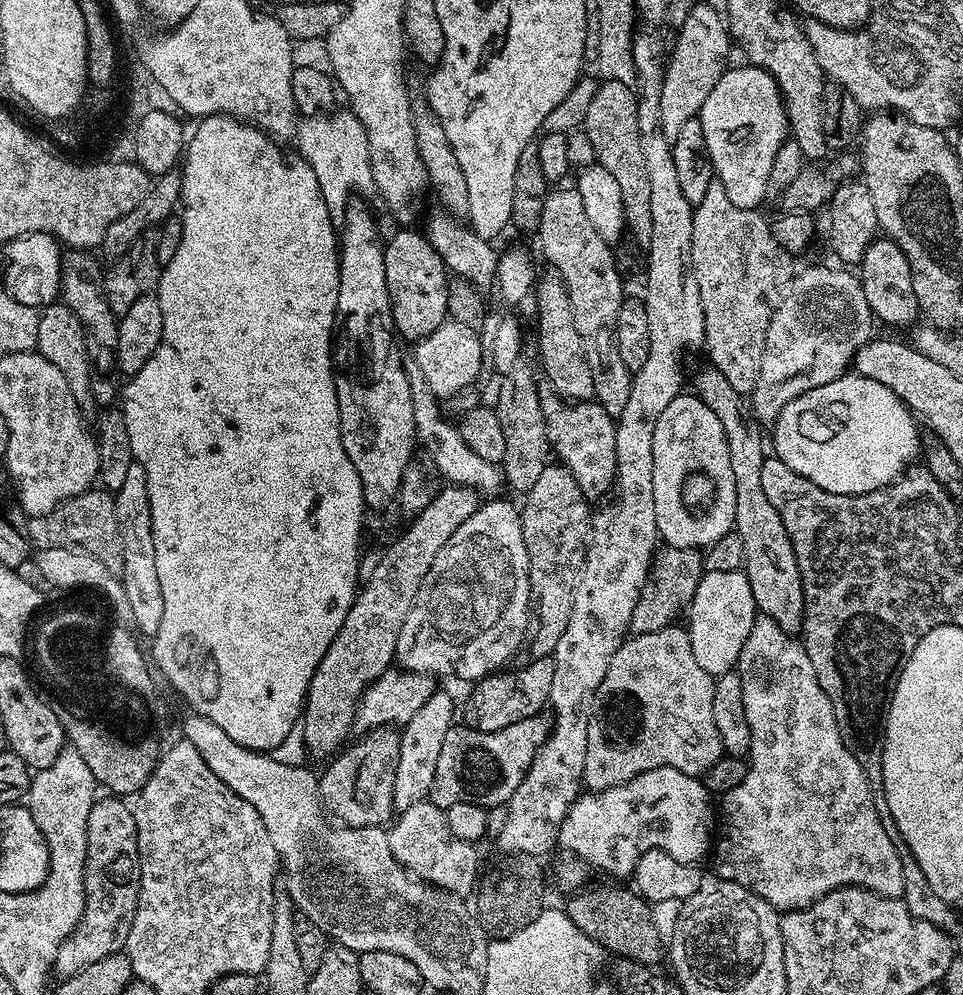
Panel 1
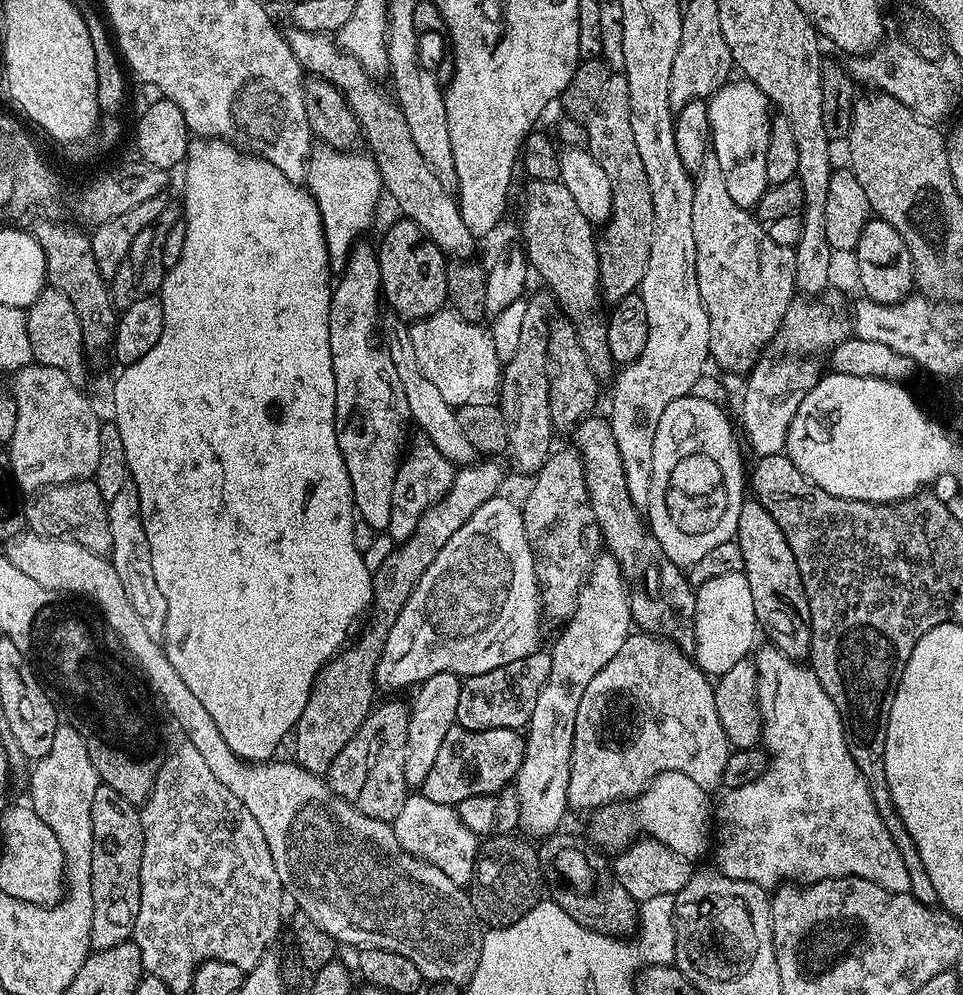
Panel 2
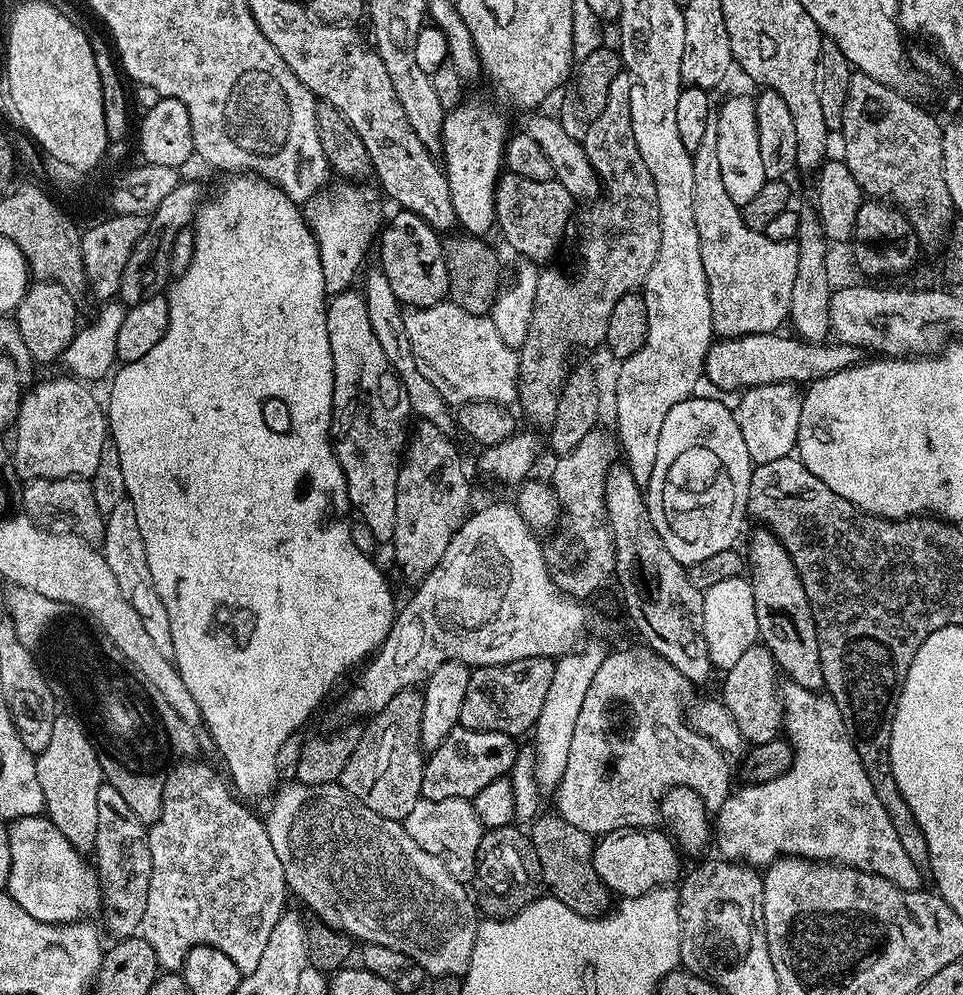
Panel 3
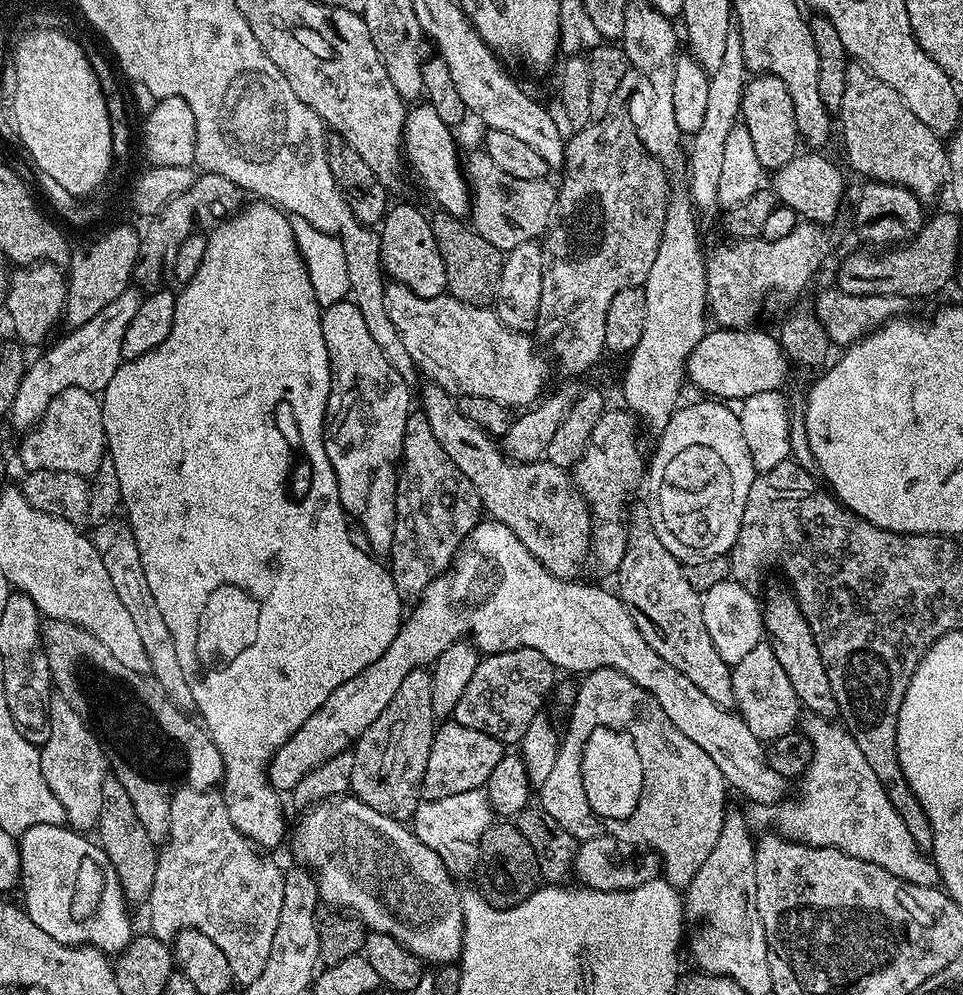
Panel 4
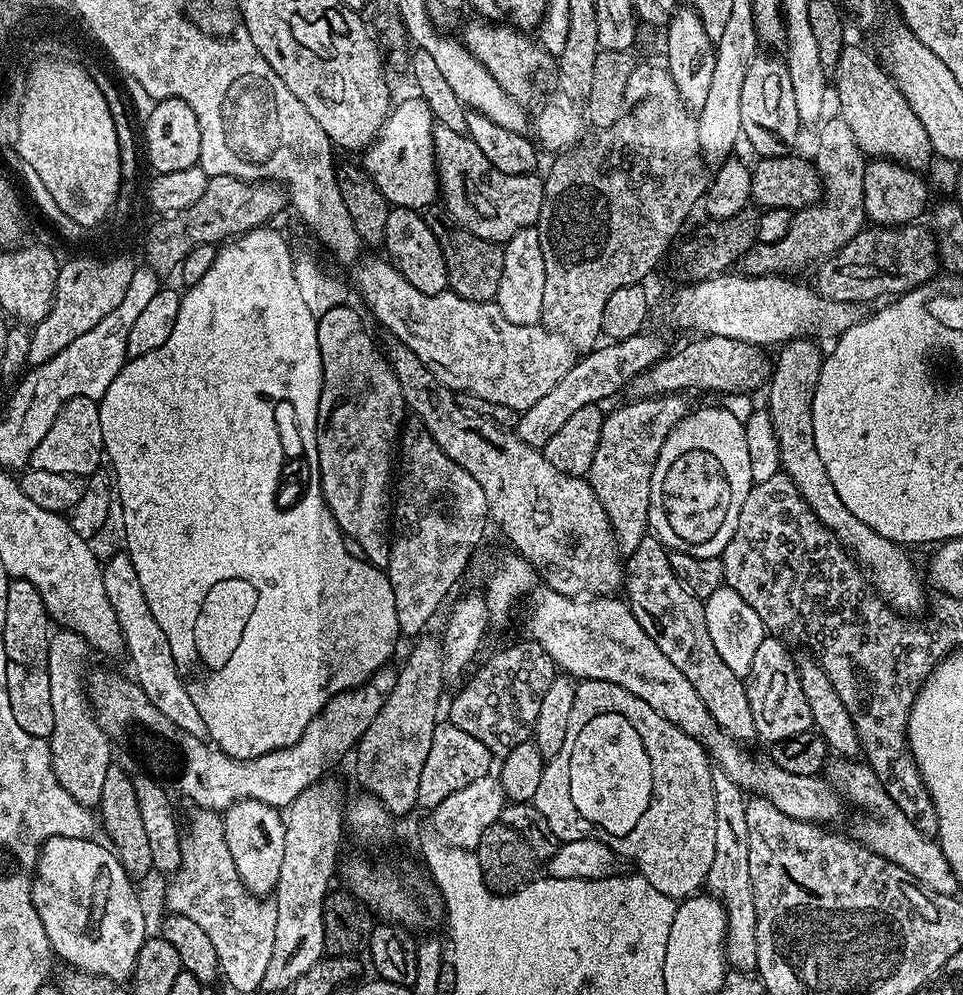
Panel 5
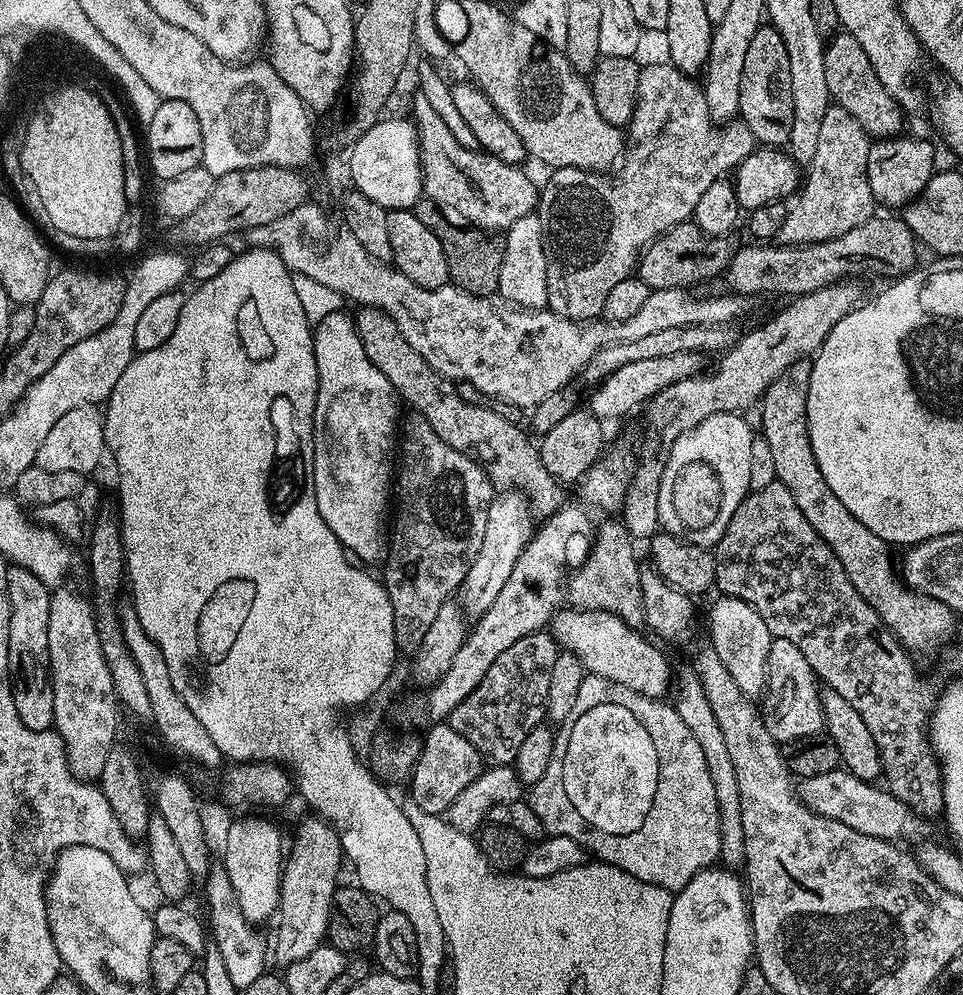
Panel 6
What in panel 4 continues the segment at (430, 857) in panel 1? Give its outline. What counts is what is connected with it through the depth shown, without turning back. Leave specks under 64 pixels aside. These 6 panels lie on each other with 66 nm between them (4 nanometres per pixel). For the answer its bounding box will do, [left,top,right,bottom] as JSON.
[410,788,494,878]

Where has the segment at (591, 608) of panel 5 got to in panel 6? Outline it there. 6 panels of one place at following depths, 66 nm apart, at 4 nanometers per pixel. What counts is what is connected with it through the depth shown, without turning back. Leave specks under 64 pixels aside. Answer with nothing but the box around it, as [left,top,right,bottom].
[550,610,925,842]

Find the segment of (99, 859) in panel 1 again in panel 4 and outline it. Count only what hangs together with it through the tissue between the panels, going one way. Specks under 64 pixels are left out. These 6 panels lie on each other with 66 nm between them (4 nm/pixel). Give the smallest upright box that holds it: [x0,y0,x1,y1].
[98,774,158,906]

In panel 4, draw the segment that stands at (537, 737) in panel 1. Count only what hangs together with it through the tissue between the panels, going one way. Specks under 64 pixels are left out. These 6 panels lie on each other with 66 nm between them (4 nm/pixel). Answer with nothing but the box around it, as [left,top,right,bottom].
[421,722,505,800]

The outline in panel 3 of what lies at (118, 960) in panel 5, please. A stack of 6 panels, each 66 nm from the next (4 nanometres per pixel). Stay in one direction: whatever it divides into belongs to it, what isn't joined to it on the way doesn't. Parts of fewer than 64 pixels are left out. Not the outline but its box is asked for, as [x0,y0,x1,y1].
[8,815,101,924]

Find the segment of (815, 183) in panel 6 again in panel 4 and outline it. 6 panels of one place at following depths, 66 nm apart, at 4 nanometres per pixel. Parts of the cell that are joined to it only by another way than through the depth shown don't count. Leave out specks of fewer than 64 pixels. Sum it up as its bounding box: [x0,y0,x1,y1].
[706,222,832,328]

